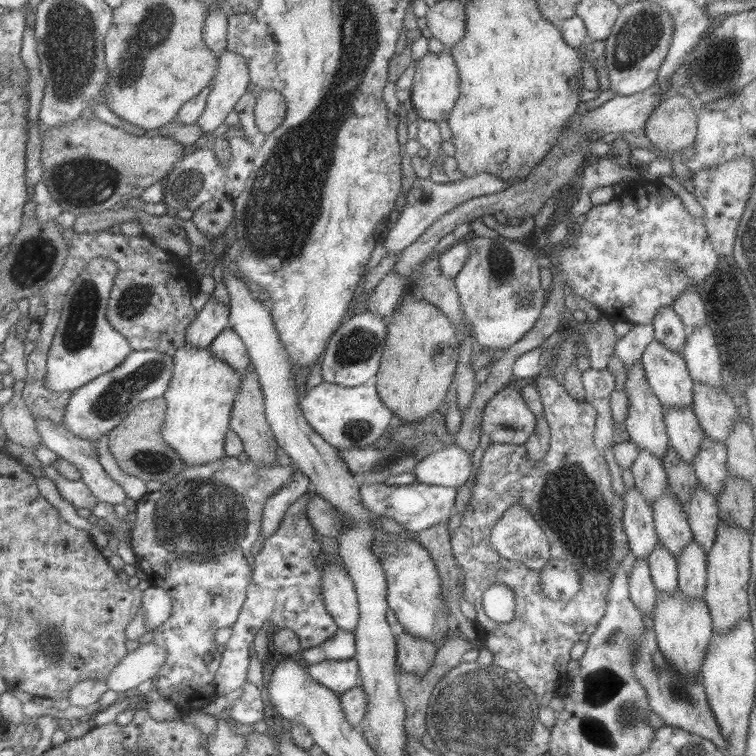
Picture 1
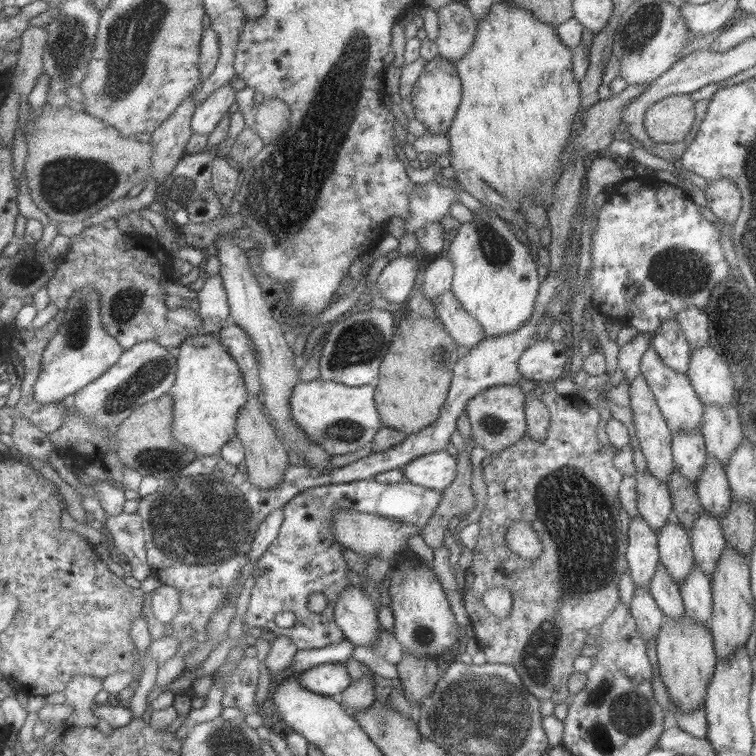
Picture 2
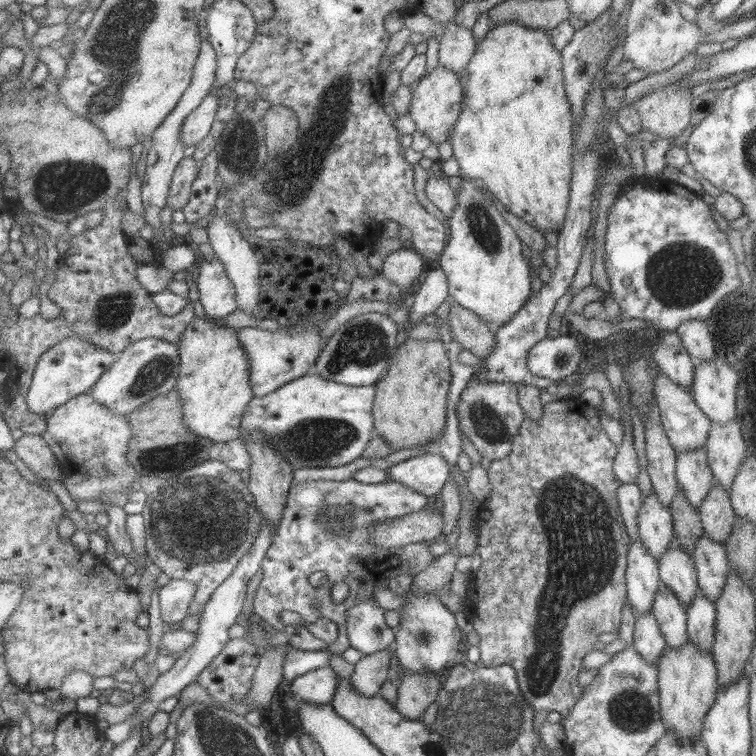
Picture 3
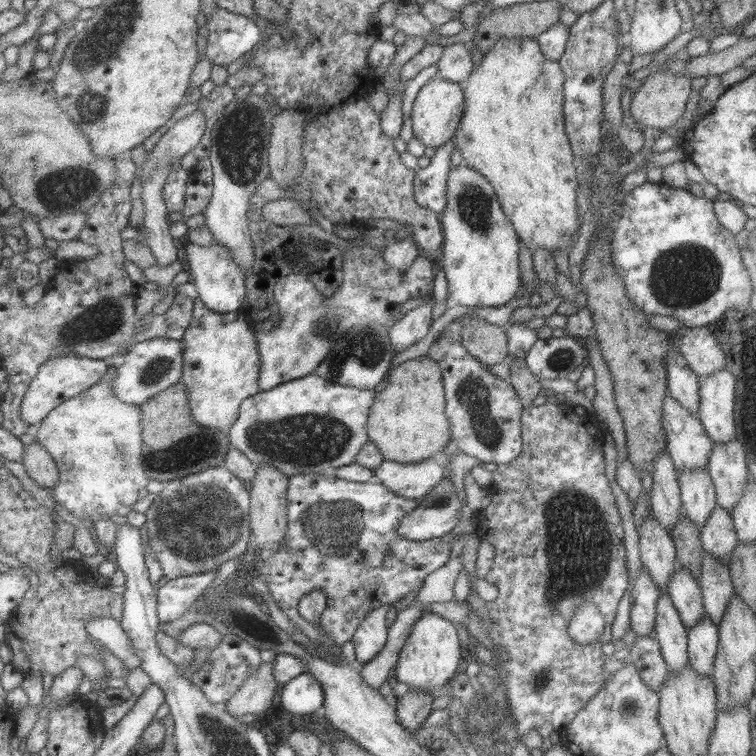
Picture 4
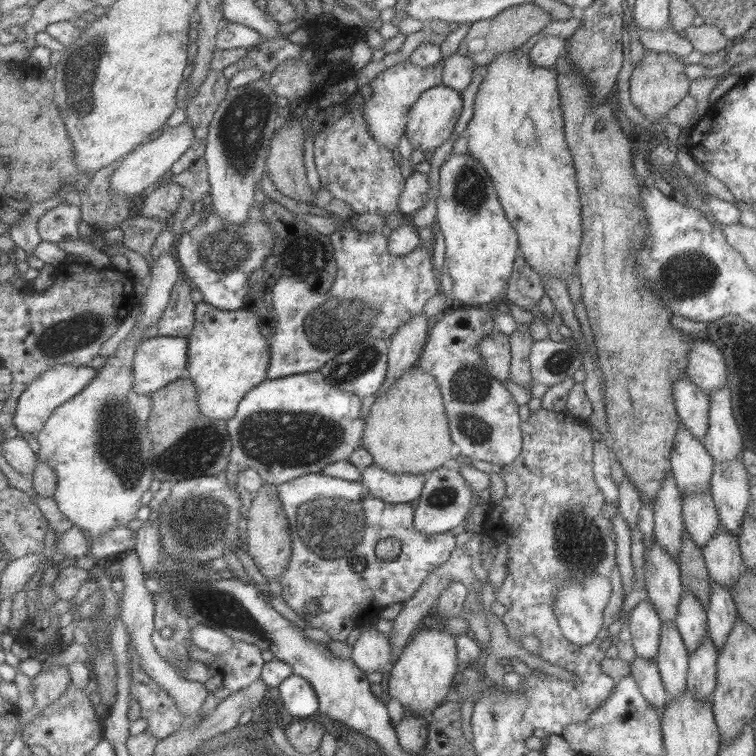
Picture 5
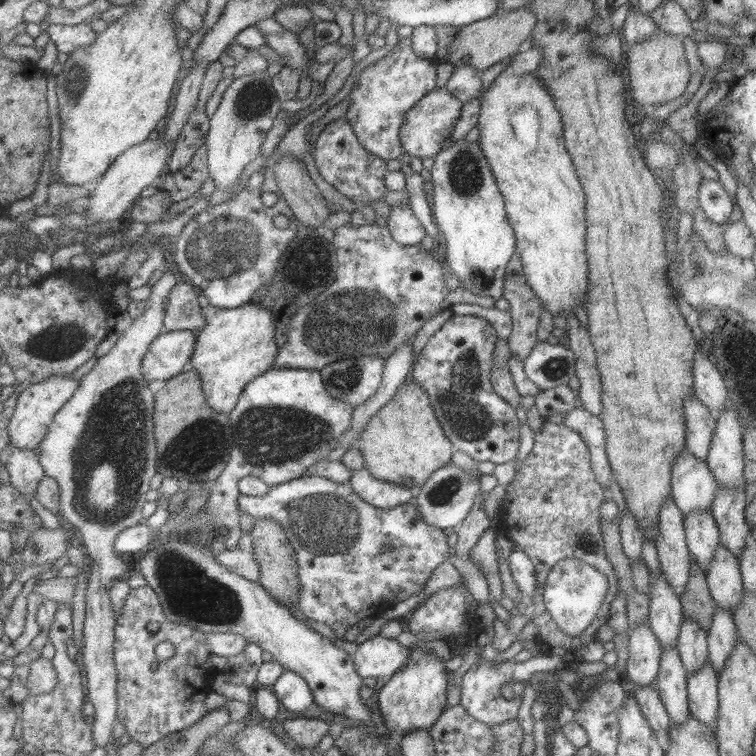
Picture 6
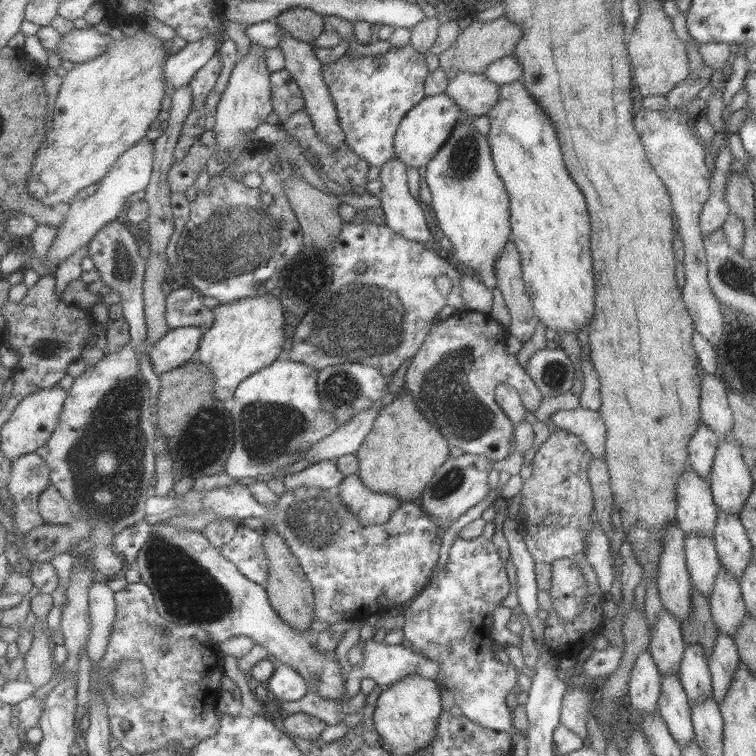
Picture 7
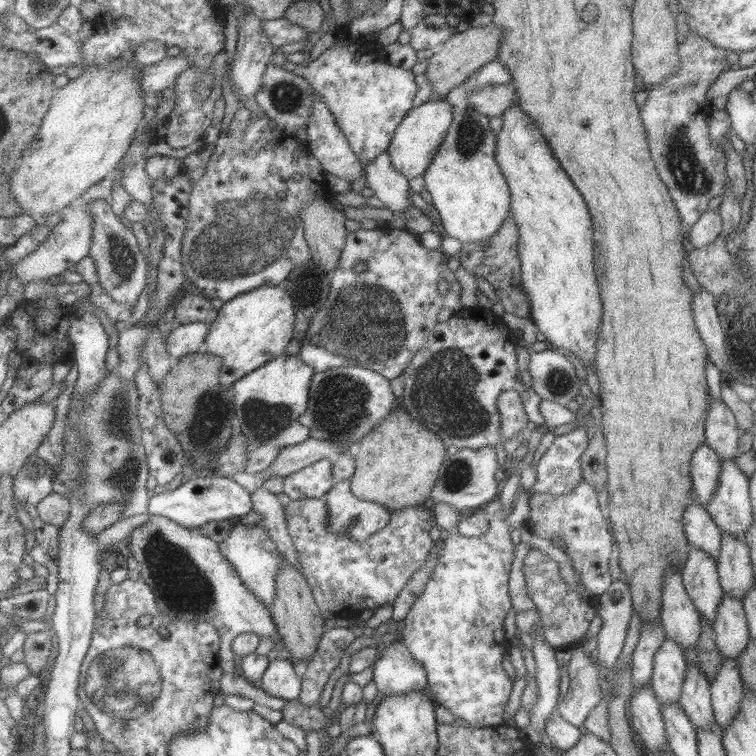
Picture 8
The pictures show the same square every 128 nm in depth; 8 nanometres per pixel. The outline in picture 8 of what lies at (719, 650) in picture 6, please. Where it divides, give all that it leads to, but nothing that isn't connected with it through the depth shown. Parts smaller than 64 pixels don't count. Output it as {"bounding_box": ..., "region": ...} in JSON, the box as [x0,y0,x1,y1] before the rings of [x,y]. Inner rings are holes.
{"bounding_box":[710,658,744,729],"region":[[[723,658],[721,666],[710,682],[710,703],[714,712],[714,722],[721,729],[733,720],[740,707],[744,688],[735,658]]]}

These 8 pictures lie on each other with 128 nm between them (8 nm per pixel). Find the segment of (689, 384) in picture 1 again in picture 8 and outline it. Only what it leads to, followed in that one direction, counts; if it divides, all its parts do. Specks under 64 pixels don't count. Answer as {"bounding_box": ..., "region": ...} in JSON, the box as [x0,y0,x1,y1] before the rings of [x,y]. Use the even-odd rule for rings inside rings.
{"bounding_box":[682,495,722,561],"region":[[[693,495],[682,516],[683,532],[690,548],[698,548],[716,561],[722,534],[704,508]]]}

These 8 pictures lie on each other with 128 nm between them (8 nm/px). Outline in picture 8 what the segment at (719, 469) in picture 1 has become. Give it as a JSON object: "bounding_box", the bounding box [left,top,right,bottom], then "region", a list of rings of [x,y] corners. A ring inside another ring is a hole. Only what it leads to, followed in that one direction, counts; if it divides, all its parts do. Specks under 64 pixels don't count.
{"bounding_box":[712,593,750,659],"region":[[[723,593],[712,629],[716,649],[722,658],[737,659],[750,641],[742,601]]]}

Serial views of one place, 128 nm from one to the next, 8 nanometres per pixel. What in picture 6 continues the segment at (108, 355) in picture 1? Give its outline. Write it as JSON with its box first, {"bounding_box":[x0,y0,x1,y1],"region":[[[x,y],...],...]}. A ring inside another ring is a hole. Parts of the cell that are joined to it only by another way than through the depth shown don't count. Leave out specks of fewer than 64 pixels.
{"bounding_box":[9,376,81,450],"region":[[[72,376],[53,377],[49,381],[41,382],[39,385],[31,386],[18,398],[18,405],[14,417],[9,423],[9,435],[11,436],[11,446],[22,450],[35,450],[40,447],[47,432],[50,432],[50,424],[55,420],[59,410],[63,408],[74,396],[81,386],[81,379],[73,380]]]}

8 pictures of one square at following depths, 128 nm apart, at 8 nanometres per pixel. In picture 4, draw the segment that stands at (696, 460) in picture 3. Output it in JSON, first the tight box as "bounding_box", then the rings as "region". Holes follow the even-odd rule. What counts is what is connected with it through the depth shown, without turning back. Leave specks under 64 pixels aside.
{"bounding_box":[678,468,716,530],"region":[[[706,468],[678,473],[681,512],[699,530],[716,507],[714,486]]]}

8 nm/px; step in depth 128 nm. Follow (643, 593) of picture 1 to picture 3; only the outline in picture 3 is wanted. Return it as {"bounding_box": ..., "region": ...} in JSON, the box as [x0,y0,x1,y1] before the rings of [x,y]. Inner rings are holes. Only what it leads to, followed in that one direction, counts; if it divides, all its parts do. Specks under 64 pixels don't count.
{"bounding_box":[632,612,666,667],"region":[[[651,612],[635,618],[632,635],[632,647],[635,652],[645,662],[657,667],[666,644]]]}

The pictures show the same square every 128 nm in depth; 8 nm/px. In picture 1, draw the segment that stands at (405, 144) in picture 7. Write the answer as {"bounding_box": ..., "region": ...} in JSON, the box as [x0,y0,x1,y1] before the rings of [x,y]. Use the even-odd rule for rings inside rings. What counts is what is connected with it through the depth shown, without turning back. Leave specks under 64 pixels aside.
{"bounding_box":[410,50,459,123],"region":[[[443,50],[437,54],[425,52],[420,56],[416,60],[416,73],[410,92],[412,109],[416,111],[418,118],[436,123],[440,120],[446,121],[459,96],[458,84],[458,70],[449,51]]]}

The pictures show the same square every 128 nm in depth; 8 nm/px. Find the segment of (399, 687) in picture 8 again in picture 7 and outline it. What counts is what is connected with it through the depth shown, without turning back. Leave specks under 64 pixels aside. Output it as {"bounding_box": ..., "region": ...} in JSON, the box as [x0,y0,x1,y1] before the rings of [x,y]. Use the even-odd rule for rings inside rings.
{"bounding_box":[277,638,438,726],"region":[[[369,638],[365,640],[364,648],[366,650],[364,663],[358,667],[353,667],[349,672],[347,680],[345,680],[346,693],[344,694],[344,700],[326,699],[321,696],[321,694],[318,695],[316,691],[309,690],[306,696],[300,698],[298,701],[286,701],[277,698],[282,709],[289,714],[309,713],[324,720],[329,726],[337,726],[337,724],[341,724],[341,722],[345,720],[347,702],[349,702],[351,698],[355,698],[357,694],[361,694],[361,680],[363,680],[363,678],[371,678],[381,690],[385,690],[388,686],[395,685],[396,682],[410,676],[410,674],[418,674],[421,678],[428,678],[429,680],[436,677],[438,664],[436,664],[434,660],[429,660],[418,655],[418,653],[415,653],[410,648],[403,647],[401,643],[387,645],[382,642],[374,642],[372,638]]]}

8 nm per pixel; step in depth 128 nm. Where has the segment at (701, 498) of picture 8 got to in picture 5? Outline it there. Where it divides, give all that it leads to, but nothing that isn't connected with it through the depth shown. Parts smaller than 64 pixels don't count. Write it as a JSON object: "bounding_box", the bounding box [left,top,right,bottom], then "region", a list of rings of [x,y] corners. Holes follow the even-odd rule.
{"bounding_box":[671,376,709,441],"region":[[[687,376],[675,381],[671,388],[680,424],[691,432],[697,441],[702,441],[708,427],[709,397],[693,385]]]}

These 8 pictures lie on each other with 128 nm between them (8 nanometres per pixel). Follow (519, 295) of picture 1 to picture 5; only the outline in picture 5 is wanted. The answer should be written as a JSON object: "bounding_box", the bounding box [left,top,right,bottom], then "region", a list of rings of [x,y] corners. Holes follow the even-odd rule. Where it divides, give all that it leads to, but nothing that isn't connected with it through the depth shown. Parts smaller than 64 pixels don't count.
{"bounding_box":[435,151,519,307],"region":[[[467,151],[449,154],[439,166],[439,188],[436,197],[435,227],[444,236],[444,259],[447,261],[447,277],[452,283],[455,305],[489,307],[506,296],[506,280],[509,278],[514,258],[519,254],[518,238],[511,223],[506,219],[498,201],[493,183],[483,165]]]}

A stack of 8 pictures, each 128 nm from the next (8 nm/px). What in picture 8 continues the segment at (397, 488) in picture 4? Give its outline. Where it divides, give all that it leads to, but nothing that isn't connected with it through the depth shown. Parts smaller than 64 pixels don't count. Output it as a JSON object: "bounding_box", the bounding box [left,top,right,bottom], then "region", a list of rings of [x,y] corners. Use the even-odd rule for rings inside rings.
{"bounding_box":[321,479,390,542],"region":[[[351,479],[339,480],[321,499],[328,506],[328,528],[338,532],[341,538],[352,538],[363,542],[381,530],[390,520],[390,512],[386,508],[374,502],[367,502],[353,494]]]}

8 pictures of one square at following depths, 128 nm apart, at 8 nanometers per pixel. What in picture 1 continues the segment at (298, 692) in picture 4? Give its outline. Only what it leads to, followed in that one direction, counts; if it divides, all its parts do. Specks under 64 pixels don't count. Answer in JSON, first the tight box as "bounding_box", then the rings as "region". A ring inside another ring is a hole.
{"bounding_box":[307,658,361,694],"region":[[[356,658],[341,661],[323,661],[307,666],[311,676],[323,686],[338,694],[361,685],[360,666]]]}

